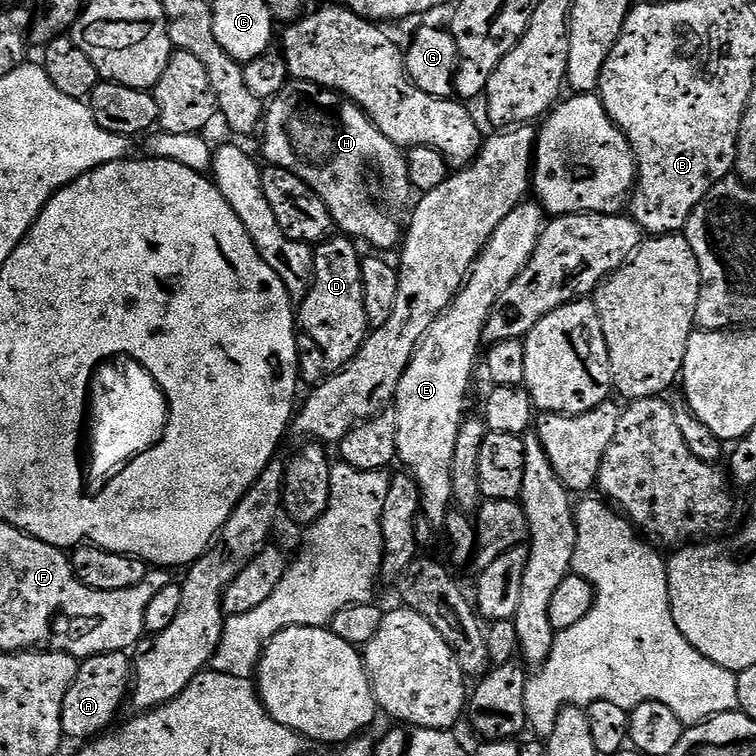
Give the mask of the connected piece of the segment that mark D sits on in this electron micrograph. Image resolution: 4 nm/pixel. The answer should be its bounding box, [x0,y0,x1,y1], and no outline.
[298,234,370,386]

